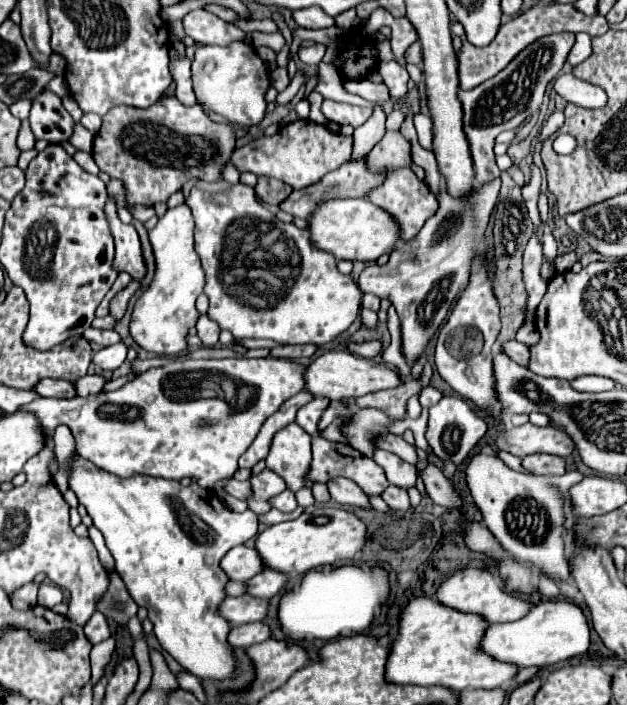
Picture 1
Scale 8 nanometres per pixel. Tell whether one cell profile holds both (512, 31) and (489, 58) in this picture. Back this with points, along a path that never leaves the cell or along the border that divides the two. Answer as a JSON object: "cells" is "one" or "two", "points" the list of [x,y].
{"cells":"one","points":[[512,40],[502,61],[495,65]]}

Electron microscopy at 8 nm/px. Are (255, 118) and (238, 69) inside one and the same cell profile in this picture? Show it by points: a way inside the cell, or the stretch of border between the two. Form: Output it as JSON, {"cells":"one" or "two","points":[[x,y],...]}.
{"cells":"one","points":[[231,86]]}

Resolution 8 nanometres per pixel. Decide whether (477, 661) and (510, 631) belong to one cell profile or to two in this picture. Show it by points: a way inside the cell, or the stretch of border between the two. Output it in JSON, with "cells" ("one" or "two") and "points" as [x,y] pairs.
{"cells":"two","points":[[488,624],[480,641],[481,652],[487,653],[491,658],[499,662],[514,664],[518,669]]}

